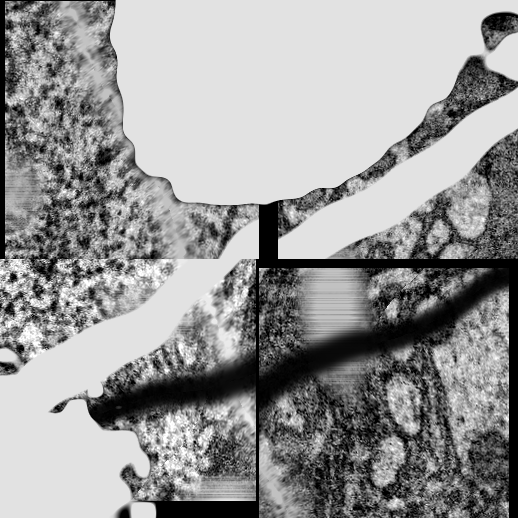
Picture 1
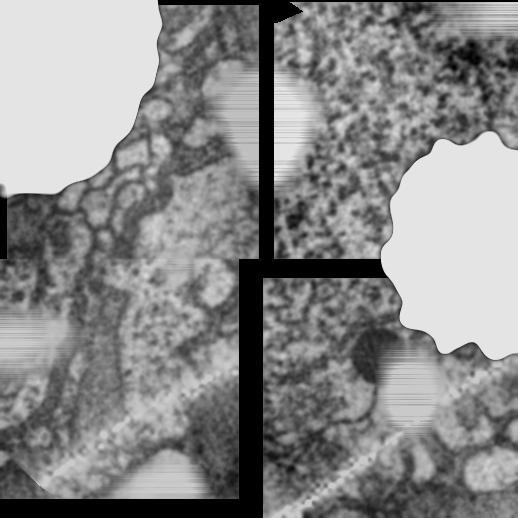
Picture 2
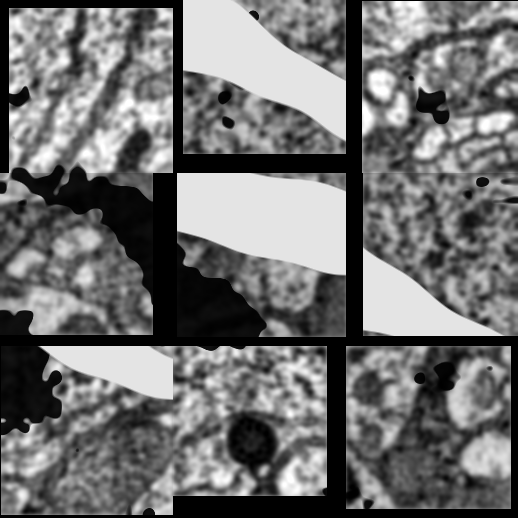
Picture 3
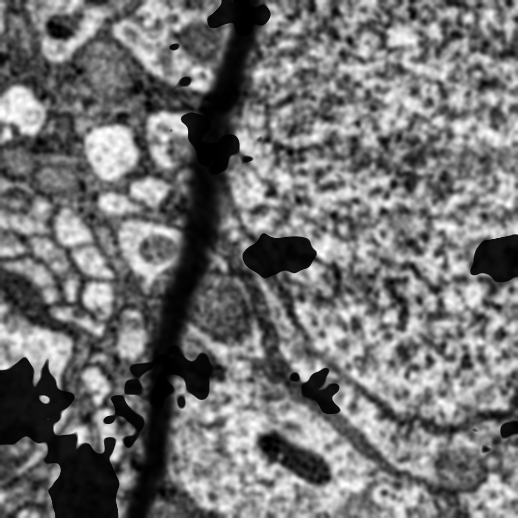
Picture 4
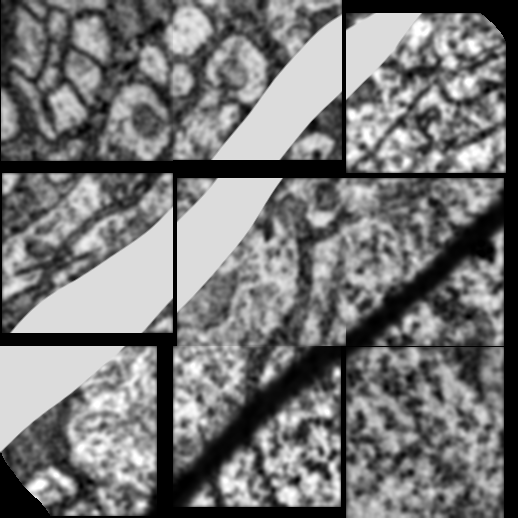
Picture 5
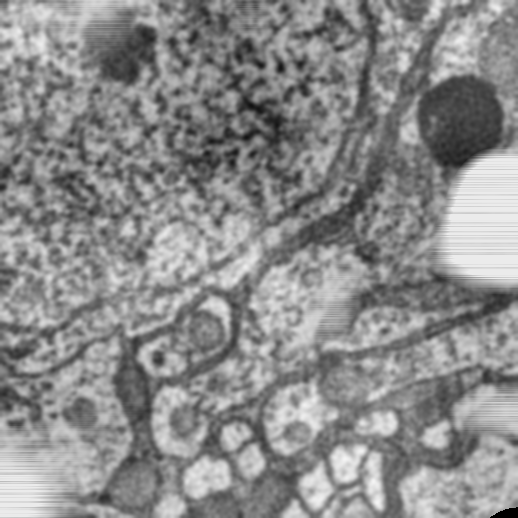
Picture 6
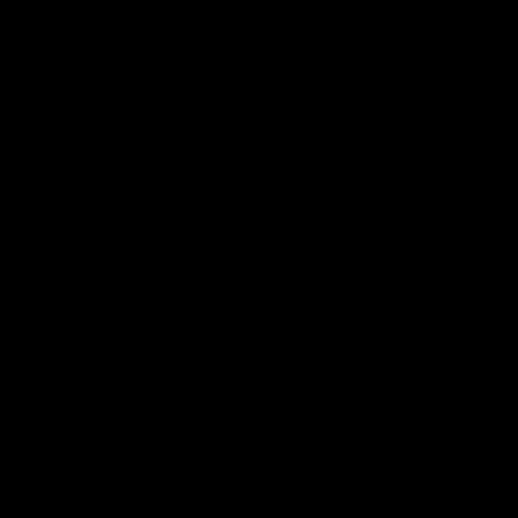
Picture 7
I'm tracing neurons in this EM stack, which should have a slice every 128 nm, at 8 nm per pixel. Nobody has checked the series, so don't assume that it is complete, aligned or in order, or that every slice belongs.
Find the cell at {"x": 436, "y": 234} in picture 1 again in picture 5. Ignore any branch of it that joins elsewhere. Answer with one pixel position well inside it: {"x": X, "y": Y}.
{"x": 180, "y": 81}

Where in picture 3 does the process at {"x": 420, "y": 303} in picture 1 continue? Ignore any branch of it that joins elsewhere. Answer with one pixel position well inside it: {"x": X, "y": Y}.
{"x": 434, "y": 138}

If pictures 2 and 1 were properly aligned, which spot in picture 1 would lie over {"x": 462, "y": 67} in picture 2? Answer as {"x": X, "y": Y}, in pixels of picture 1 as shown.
{"x": 73, "y": 256}

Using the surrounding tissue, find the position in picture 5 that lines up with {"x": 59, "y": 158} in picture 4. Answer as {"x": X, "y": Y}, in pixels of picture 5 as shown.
{"x": 160, "y": 8}

